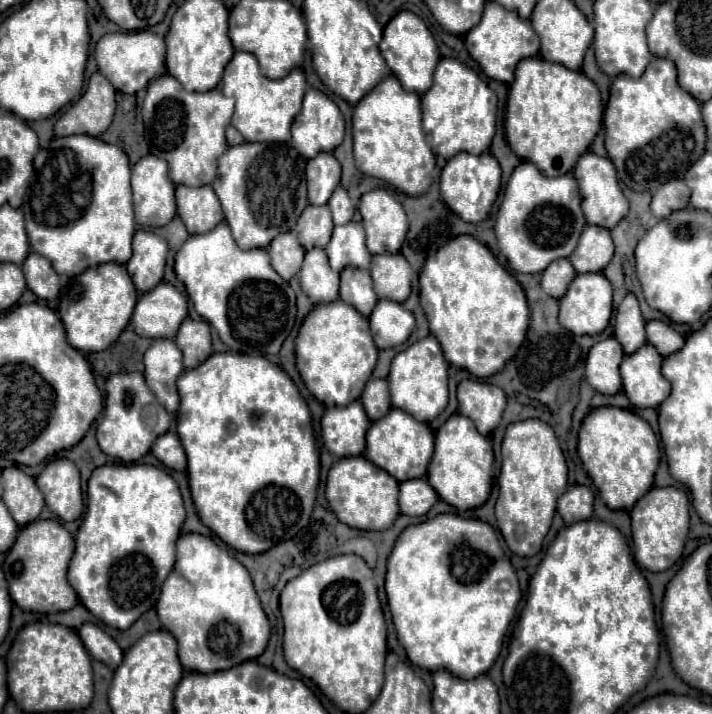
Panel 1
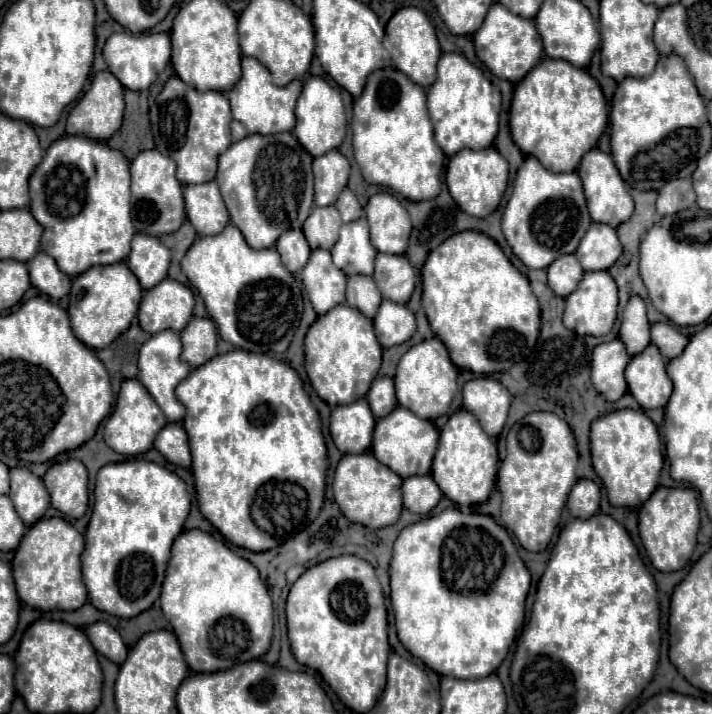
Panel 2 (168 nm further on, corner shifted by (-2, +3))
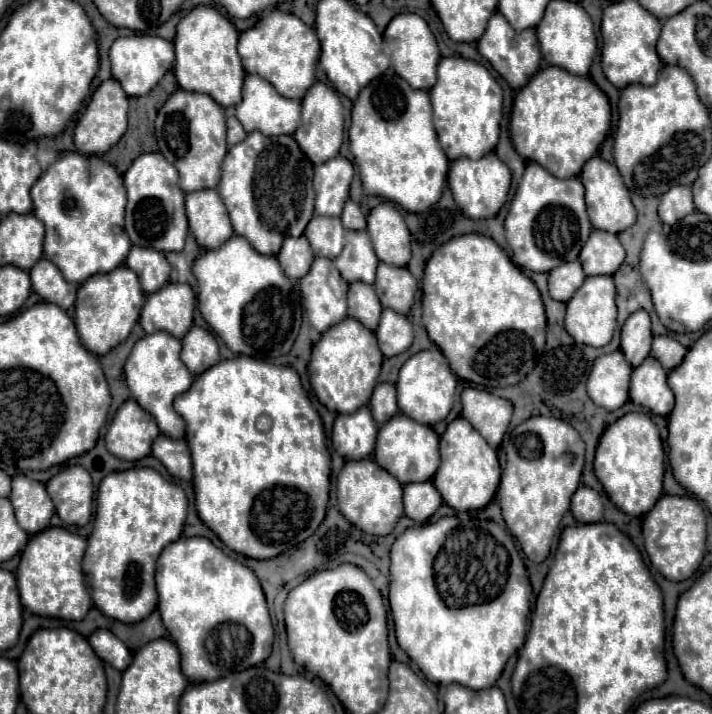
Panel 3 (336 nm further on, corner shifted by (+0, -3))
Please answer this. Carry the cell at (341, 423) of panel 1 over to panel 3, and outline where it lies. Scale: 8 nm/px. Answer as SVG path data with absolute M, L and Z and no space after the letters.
M369 407L357 409L349 415L337 415L333 423L333 447L345 459L363 459L373 453L377 425Z

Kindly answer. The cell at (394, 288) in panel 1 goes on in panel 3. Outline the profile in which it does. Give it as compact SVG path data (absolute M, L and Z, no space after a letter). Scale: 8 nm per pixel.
M379 263L373 287L383 307L389 307L397 313L409 313L417 281L407 267L391 267L387 263Z

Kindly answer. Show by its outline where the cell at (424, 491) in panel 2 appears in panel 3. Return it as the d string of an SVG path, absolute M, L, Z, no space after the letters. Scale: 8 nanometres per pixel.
M431 481L423 483L407 483L403 487L403 507L405 515L417 523L425 523L443 503L439 491Z

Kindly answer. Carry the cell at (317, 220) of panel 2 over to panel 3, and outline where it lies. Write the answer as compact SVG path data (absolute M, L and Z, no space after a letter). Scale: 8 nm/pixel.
M315 215L305 229L305 237L311 243L313 253L317 257L327 257L327 259L335 259L341 253L343 235L345 235L345 229L339 217Z

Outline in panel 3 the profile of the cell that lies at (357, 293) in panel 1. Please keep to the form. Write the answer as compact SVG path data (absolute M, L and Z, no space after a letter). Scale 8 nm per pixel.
M361 281L351 283L347 301L349 301L349 315L373 331L377 327L379 315L381 315L381 305L379 305L373 285L367 285Z

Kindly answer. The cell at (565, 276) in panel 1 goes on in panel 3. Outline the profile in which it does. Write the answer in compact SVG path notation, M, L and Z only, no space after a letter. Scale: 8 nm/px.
M579 261L563 263L549 273L549 295L555 301L569 301L573 293L579 289L579 285L583 285L583 279L585 273Z

